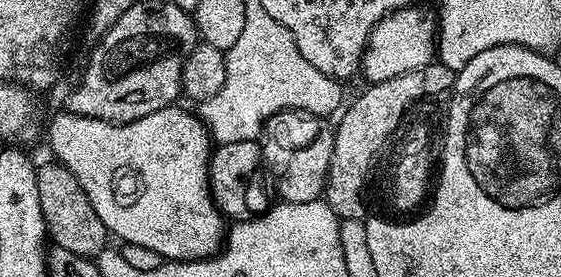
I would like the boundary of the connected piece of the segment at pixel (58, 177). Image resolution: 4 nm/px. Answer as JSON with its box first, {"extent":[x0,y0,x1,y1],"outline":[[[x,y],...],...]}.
{"extent":[37,160,111,259],"outline":[[[49,160],[46,166],[37,166],[37,183],[39,184],[39,208],[43,208],[43,220],[48,241],[53,246],[67,248],[67,252],[75,252],[75,256],[96,259],[106,249],[111,235],[106,230],[103,220],[99,220],[99,212],[91,208],[91,200],[75,180],[75,176],[56,160]]]}

